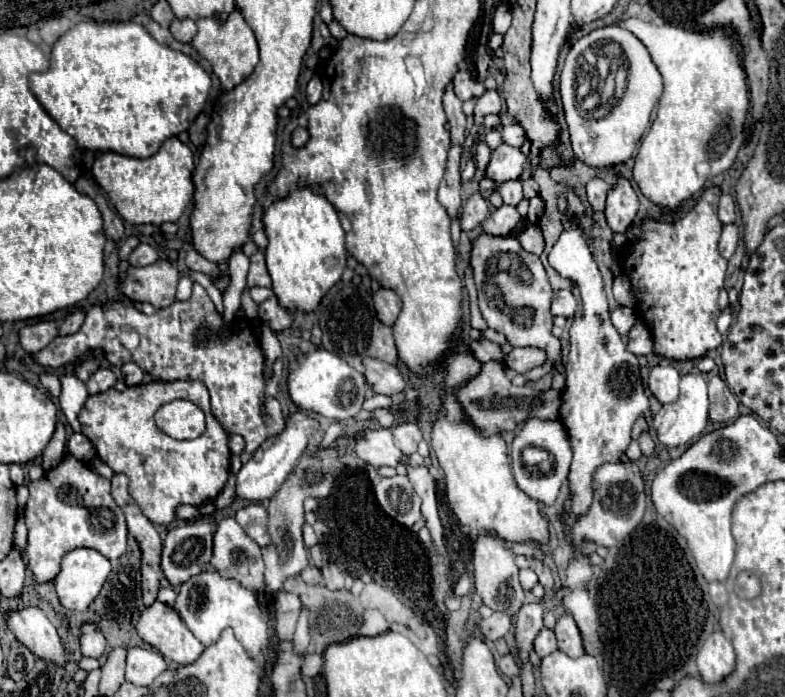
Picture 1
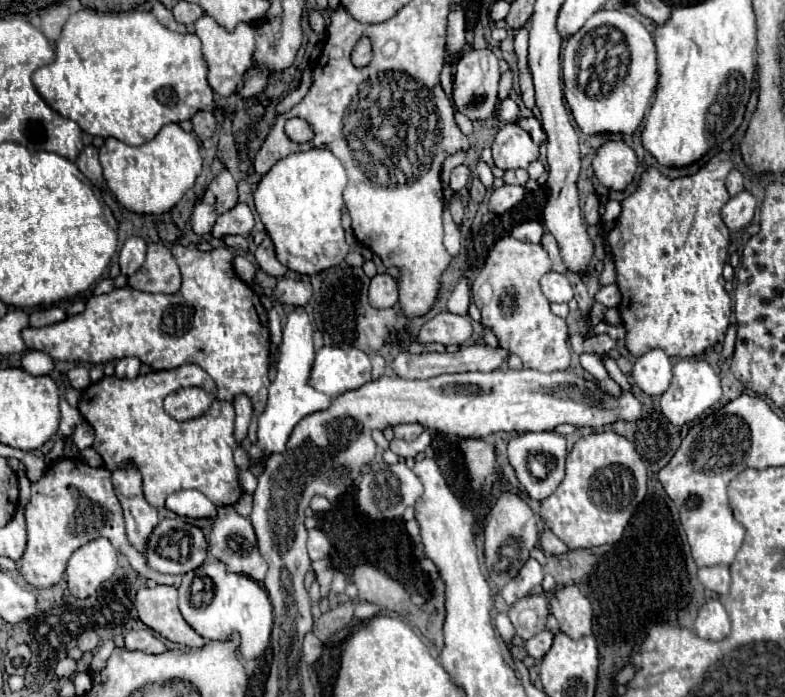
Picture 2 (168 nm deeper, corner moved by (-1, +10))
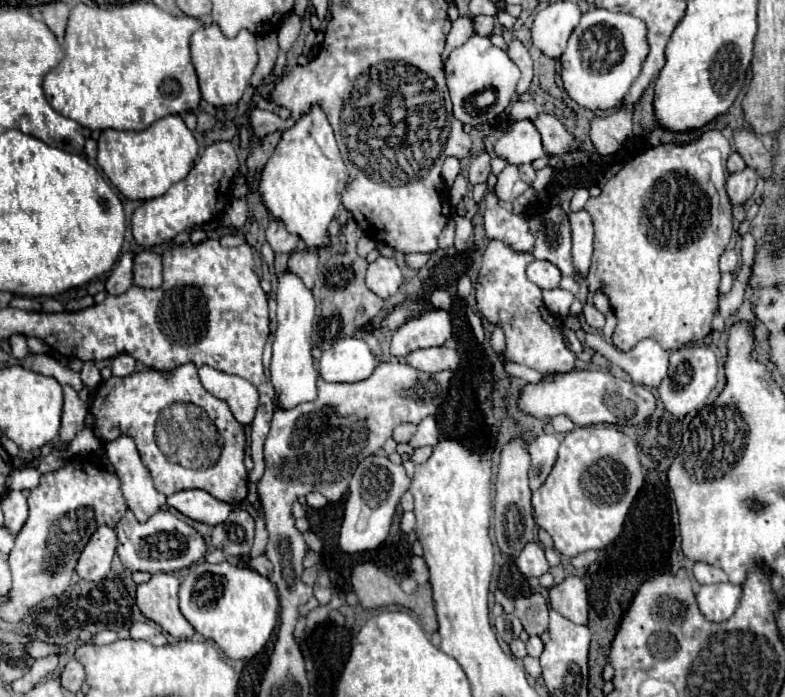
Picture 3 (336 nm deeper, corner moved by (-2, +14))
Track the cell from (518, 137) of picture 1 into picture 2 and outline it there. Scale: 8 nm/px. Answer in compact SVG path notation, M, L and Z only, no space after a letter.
M521 118L517 124L519 124L523 130L527 130L537 144L547 142L547 134L545 134L545 130L543 130L543 126L541 126L541 122L539 122L537 118Z

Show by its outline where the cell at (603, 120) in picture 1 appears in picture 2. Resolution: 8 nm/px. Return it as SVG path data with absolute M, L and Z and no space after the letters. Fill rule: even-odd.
M599 10L595 12L583 28L573 34L561 48L561 70L563 70L563 94L571 108L571 114L579 128L587 134L599 134L599 132L623 132L633 134L637 126L641 124L651 96L655 92L659 74L657 74L657 54L655 54L655 42L651 32L631 14L625 14L621 10ZM579 46L627 46L627 54L631 54L631 66L627 66L627 78L607 94L607 98L599 98L599 90L579 90Z

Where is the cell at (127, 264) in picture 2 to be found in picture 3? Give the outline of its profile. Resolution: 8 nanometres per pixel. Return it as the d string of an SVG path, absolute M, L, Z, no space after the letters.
M124 252L120 256L118 266L112 270L110 278L106 280L108 294L122 294L132 286L132 262L134 262L132 252Z

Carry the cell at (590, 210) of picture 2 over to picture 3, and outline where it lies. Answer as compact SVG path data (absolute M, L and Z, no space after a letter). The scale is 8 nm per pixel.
M582 208L568 216L572 226L572 260L580 276L588 274L592 252L594 252L594 228L590 214Z

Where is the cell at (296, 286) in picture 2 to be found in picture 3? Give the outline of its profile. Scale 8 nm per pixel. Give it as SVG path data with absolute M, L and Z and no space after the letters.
M300 250L290 254L288 258L288 272L296 274L306 288L314 286L318 270L318 252L316 250Z

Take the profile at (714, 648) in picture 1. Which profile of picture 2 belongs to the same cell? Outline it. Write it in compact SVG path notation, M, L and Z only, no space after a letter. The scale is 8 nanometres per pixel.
M707 598L699 608L695 632L705 640L723 640L731 632L731 622L719 598Z

